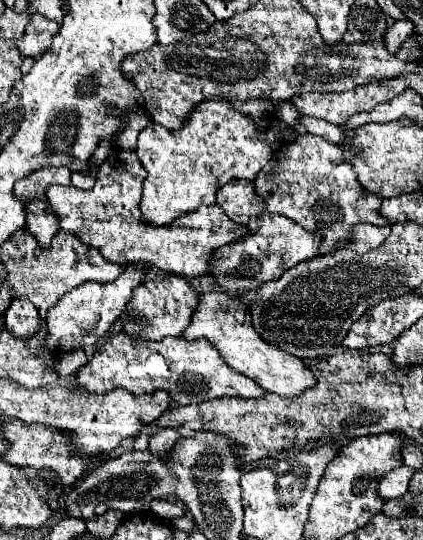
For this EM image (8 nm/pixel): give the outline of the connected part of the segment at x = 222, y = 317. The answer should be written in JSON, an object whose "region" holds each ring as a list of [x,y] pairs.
{"region":[[[211,291],[211,293],[199,295],[195,313],[191,315],[191,321],[181,333],[181,337],[211,341],[219,349],[219,355],[229,367],[251,377],[265,391],[273,391],[281,397],[295,397],[301,393],[301,389],[307,389],[315,383],[315,377],[307,369],[307,365],[299,357],[289,355],[281,351],[279,347],[263,341],[251,323],[249,307],[243,305],[239,299],[231,299],[225,293]]]}

